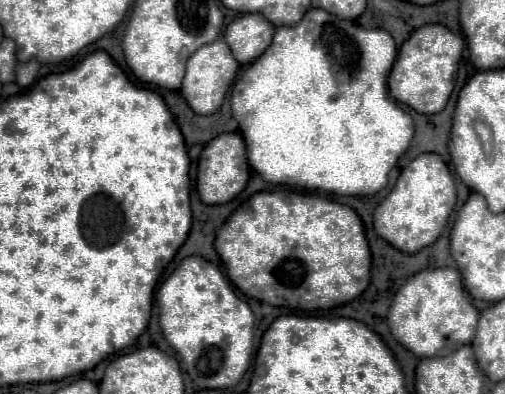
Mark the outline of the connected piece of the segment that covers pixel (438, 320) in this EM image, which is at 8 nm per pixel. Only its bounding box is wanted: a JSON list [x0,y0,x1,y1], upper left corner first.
[389,267,479,357]

